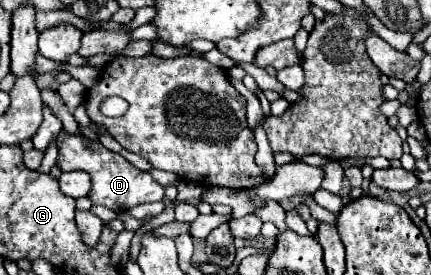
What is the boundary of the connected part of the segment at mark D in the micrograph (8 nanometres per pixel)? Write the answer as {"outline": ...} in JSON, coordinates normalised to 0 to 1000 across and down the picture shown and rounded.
{"outline":[[[153,469],[139,476],[139,491],[130,498],[130,520],[135,520],[135,549],[139,549],[130,600],[139,607],[139,622],[190,615],[213,644],[213,687],[209,687],[204,716],[218,745],[241,745],[241,753],[278,775],[278,767],[292,767],[292,760],[329,745],[329,738],[376,731],[381,680],[371,665],[362,665],[348,629],[316,615],[274,556],[246,542],[237,520],[213,513],[195,491],[167,491]]]}

